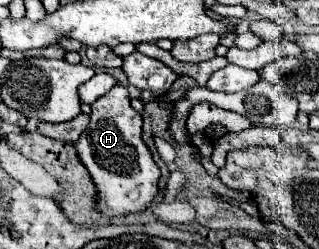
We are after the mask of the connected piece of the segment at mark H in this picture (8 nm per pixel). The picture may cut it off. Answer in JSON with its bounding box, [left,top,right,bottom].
[76,84,160,216]

